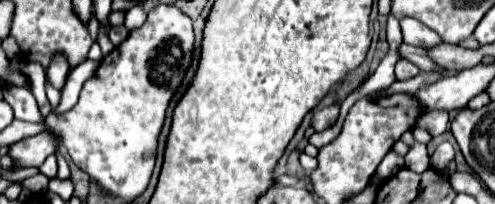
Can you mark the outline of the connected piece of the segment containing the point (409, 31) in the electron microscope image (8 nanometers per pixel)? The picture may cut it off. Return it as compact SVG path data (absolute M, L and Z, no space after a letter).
M412 17L400 19L400 27L402 27L404 43L408 43L408 45L434 47L434 45L438 45L438 43L442 41L432 29L428 29L426 25L422 25L420 21L416 21L416 19L412 19Z

